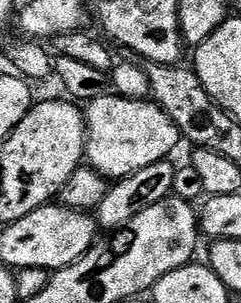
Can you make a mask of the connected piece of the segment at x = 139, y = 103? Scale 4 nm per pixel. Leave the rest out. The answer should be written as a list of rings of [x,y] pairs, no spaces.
[[[106,93],[98,99],[88,100],[85,113],[85,159],[91,166],[110,181],[120,181],[129,175],[139,173],[139,169],[147,169],[147,165],[155,165],[160,159],[169,159],[177,143],[182,142],[181,131],[163,113],[161,106],[149,99],[124,99],[116,93]]]

